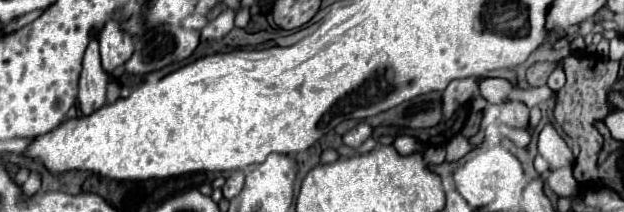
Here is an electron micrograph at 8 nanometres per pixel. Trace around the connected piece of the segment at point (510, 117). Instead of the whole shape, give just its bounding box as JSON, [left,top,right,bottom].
[499,101,529,129]

